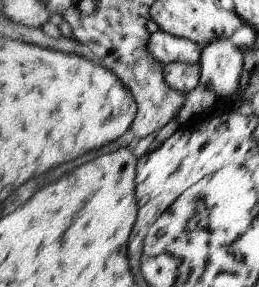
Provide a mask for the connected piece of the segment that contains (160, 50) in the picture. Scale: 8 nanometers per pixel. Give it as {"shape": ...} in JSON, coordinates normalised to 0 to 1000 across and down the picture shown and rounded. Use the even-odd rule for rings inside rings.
{"shape":[[[637,108],[583,122],[579,178],[637,230],[683,213],[757,220],[784,195],[784,171],[772,153],[707,129],[680,129]]]}

